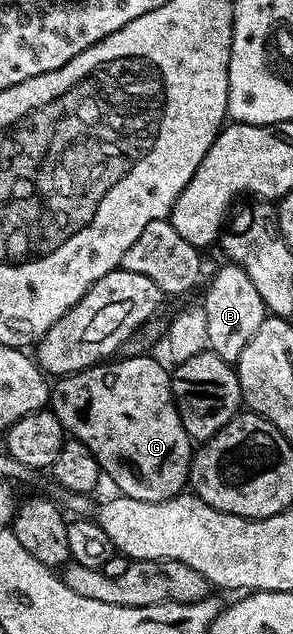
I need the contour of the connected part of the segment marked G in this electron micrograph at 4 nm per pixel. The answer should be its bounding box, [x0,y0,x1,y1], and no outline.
[49,354,192,502]

